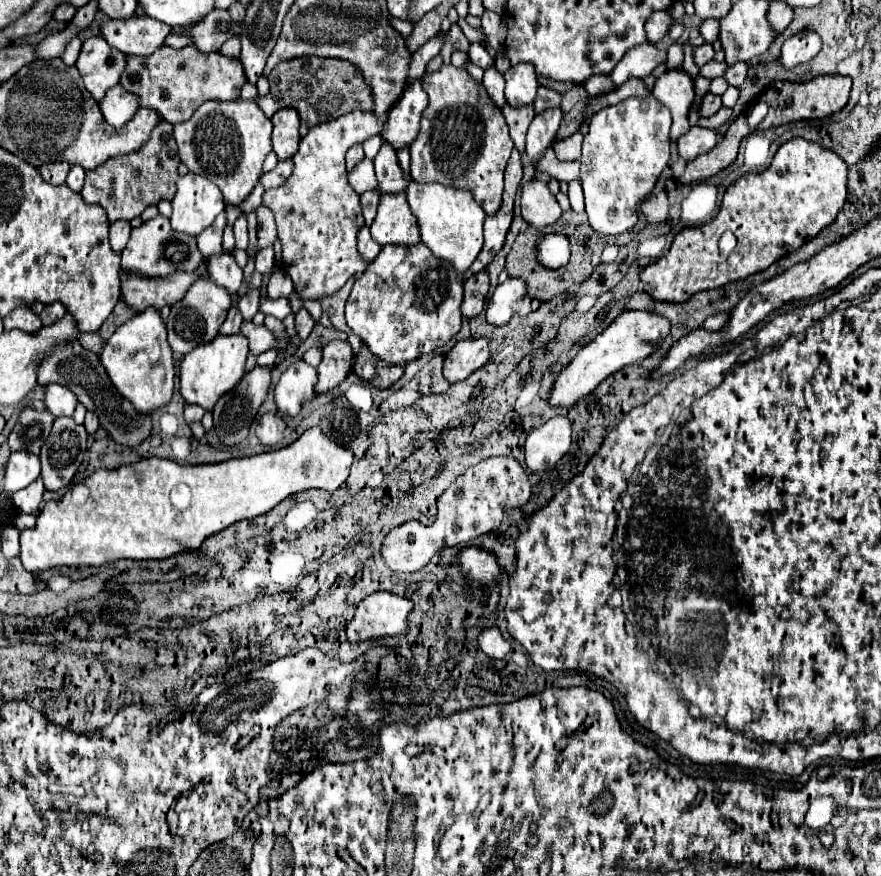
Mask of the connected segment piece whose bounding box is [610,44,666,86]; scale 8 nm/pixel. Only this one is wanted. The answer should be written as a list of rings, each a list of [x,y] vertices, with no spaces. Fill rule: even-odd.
[[[652,44],[634,46],[624,54],[624,58],[612,70],[612,80],[616,86],[622,86],[628,78],[646,78],[656,66],[666,62],[666,50],[660,50]]]

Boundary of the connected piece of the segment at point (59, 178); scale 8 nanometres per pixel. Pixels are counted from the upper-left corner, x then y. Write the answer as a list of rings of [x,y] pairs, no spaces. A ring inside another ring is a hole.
[[[52,162],[52,164],[44,164],[44,166],[40,166],[38,170],[40,170],[40,174],[44,176],[46,182],[58,186],[58,184],[64,184],[64,182],[66,182],[68,168],[70,168],[68,162]]]

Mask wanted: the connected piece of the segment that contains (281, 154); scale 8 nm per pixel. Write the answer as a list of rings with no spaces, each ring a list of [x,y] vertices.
[[[292,108],[278,110],[272,116],[272,124],[274,124],[272,148],[274,148],[276,156],[278,156],[278,160],[292,158],[296,154],[298,142],[300,142],[300,134],[298,134],[300,118],[298,118],[298,112],[292,110]]]

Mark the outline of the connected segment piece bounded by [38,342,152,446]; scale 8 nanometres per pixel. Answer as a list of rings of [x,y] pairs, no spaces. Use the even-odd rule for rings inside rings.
[[[68,342],[68,346],[60,346],[60,350],[52,350],[52,354],[48,354],[48,358],[44,358],[44,362],[40,364],[38,384],[48,386],[52,382],[68,386],[78,396],[78,400],[100,418],[100,426],[108,430],[108,434],[120,446],[138,446],[142,440],[150,436],[152,414],[136,414],[136,410],[132,410],[132,404],[128,400],[124,402],[124,398],[116,394],[116,388],[112,386],[96,352],[90,352],[76,342]]]

